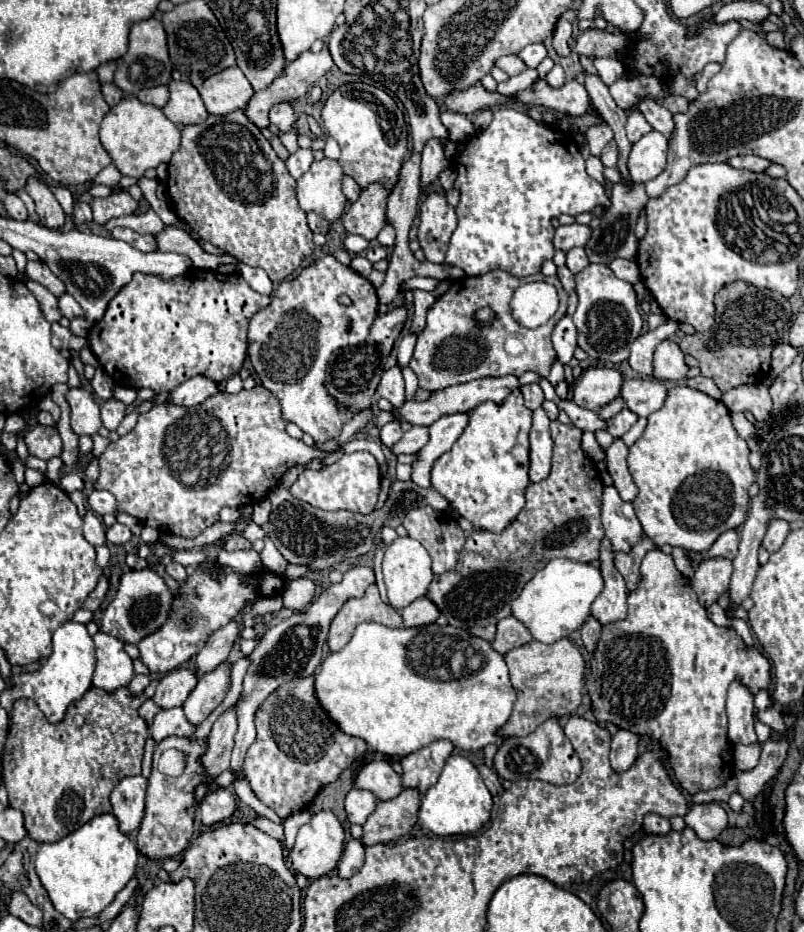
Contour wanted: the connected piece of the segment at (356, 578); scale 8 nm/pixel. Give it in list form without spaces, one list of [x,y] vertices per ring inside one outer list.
[[[366,566],[350,568],[344,574],[344,580],[340,584],[330,584],[326,590],[322,590],[320,596],[306,610],[292,614],[288,620],[282,620],[280,624],[272,626],[266,634],[262,634],[262,638],[258,640],[260,642],[258,648],[250,654],[252,666],[248,668],[248,672],[244,676],[244,690],[238,700],[238,734],[236,734],[236,746],[232,750],[232,760],[230,760],[230,768],[236,774],[236,778],[244,778],[242,762],[244,762],[248,746],[256,738],[254,714],[260,708],[260,704],[278,686],[282,686],[294,678],[306,678],[306,676],[314,674],[314,670],[322,662],[322,648],[326,644],[328,626],[330,626],[332,618],[338,614],[338,610],[344,606],[346,600],[360,598],[370,584],[374,584],[374,570],[370,570]]]

